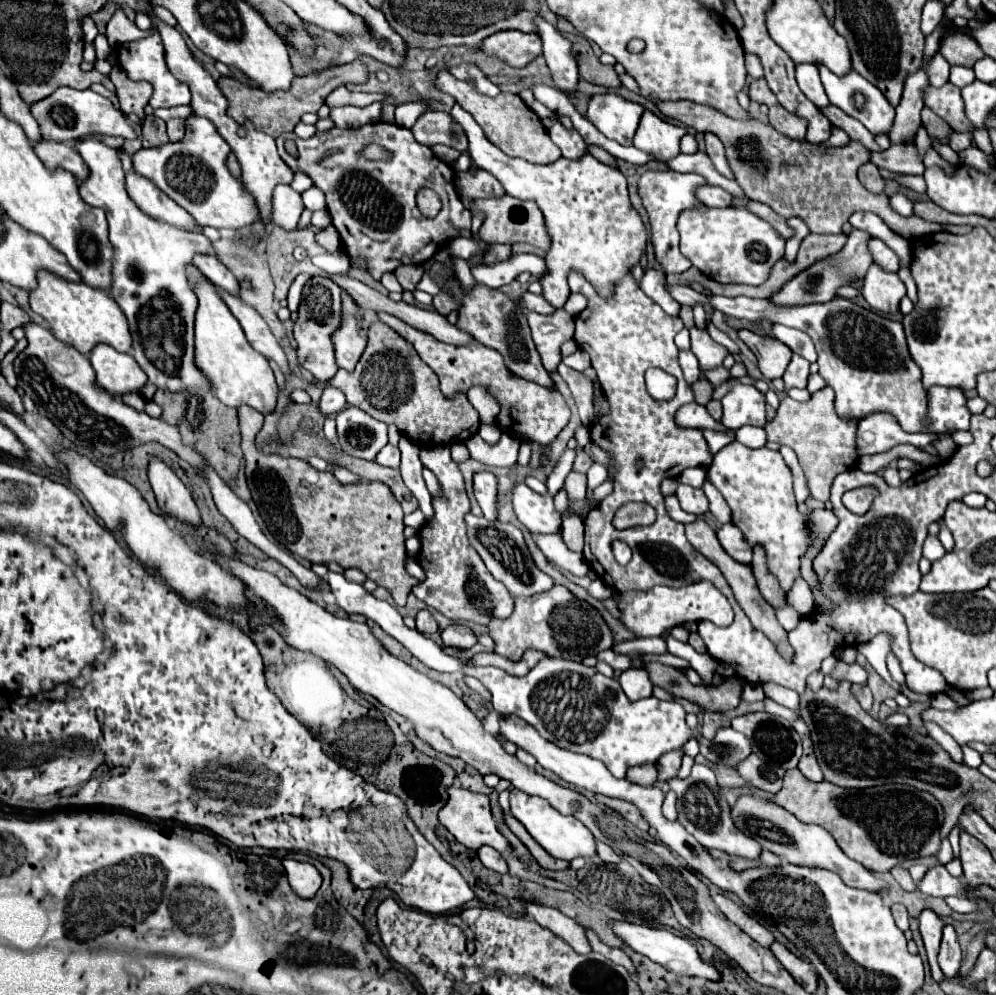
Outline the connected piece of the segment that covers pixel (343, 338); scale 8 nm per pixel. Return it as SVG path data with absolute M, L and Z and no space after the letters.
M342 292L342 326L332 334L332 346L340 368L354 370L366 348L366 338L360 336L362 314L364 310L348 296L348 292Z

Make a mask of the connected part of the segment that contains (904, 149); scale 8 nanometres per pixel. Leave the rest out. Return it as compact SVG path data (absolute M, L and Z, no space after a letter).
M914 142L908 146L890 146L882 152L870 152L872 164L900 174L924 174L924 164L918 158Z

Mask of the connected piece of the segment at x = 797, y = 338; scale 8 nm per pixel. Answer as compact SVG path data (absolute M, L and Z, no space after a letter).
M772 326L766 330L751 328L753 332L761 336L776 336L778 340L782 340L792 352L804 356L808 362L816 362L816 350L812 344L812 338L808 338L804 332L796 330L796 328L788 328L788 326Z

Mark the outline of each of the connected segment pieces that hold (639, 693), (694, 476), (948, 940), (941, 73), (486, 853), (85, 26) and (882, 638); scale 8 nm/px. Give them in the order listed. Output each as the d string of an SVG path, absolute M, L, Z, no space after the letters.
M628 668L620 674L618 680L630 700L652 696L652 680L648 680L648 672L644 672L644 668Z
M704 466L687 468L677 478L679 483L690 485L695 488L701 488L706 476Z
M944 926L944 936L942 936L942 944L940 944L940 954L938 954L938 964L944 972L944 976L954 976L958 974L960 968L960 960L962 960L962 952L956 940L956 932L952 926Z
M934 54L934 58L926 62L926 74L932 86L942 86L944 82L948 82L948 72L950 72L950 64L940 54Z
M482 846L482 848L478 850L478 858L480 858L480 862L482 862L486 868L490 868L490 870L494 870L494 872L498 872L498 874L506 874L506 872L508 872L508 866L506 866L504 858L500 856L500 852L496 852L496 850L490 848L490 846Z
M84 16L82 20L80 20L80 26L82 26L82 32L84 32L84 44L92 44L92 40L96 38L96 34L98 34L98 30L96 30L96 24L94 24L94 20L90 18L90 16Z
M880 632L880 634L876 634L872 640L868 640L868 642L864 642L864 644L858 644L856 648L858 648L858 652L862 652L862 654L868 658L868 662L872 664L872 668L874 668L886 682L890 682L890 685L894 689L902 693L900 684L890 678L890 674L888 674L888 670L886 670L886 656L892 652L892 640L894 640L894 638L892 638L888 632Z

